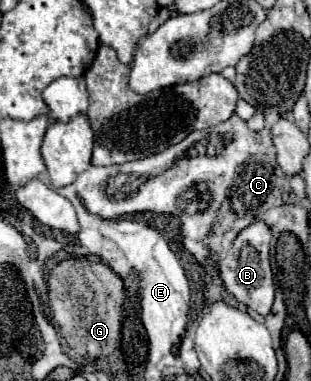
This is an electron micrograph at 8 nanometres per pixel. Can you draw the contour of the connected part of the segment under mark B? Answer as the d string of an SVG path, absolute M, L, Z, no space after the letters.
M254 221L238 233L238 237L232 241L232 247L226 253L226 259L218 263L220 279L224 281L226 291L232 297L236 297L238 303L246 305L248 309L258 311L264 317L270 313L274 303L274 278L270 261L268 261L270 239L272 239L272 233L268 225L262 221Z

